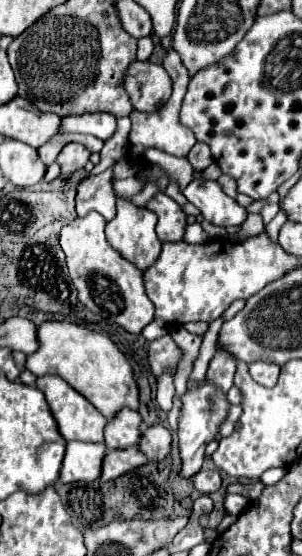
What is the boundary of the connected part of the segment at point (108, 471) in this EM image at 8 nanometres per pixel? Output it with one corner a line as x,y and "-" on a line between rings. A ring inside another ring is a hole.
127,447
127,451
107,451
105,459
103,459
103,471
101,471
101,481
109,481
115,479
139,465
145,465
147,457
137,449
137,447

